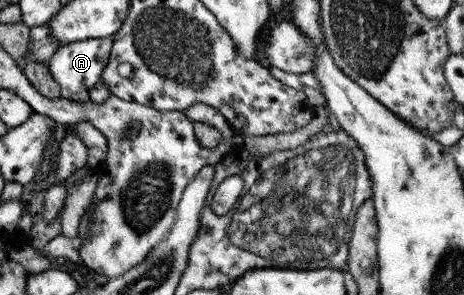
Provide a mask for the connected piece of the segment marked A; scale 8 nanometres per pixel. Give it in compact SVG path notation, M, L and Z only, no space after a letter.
M113 37L91 38L84 41L70 42L60 47L48 61L49 72L59 83L61 97L73 99L79 103L87 102L89 90L98 80L101 80L103 70L109 63L113 49Z

